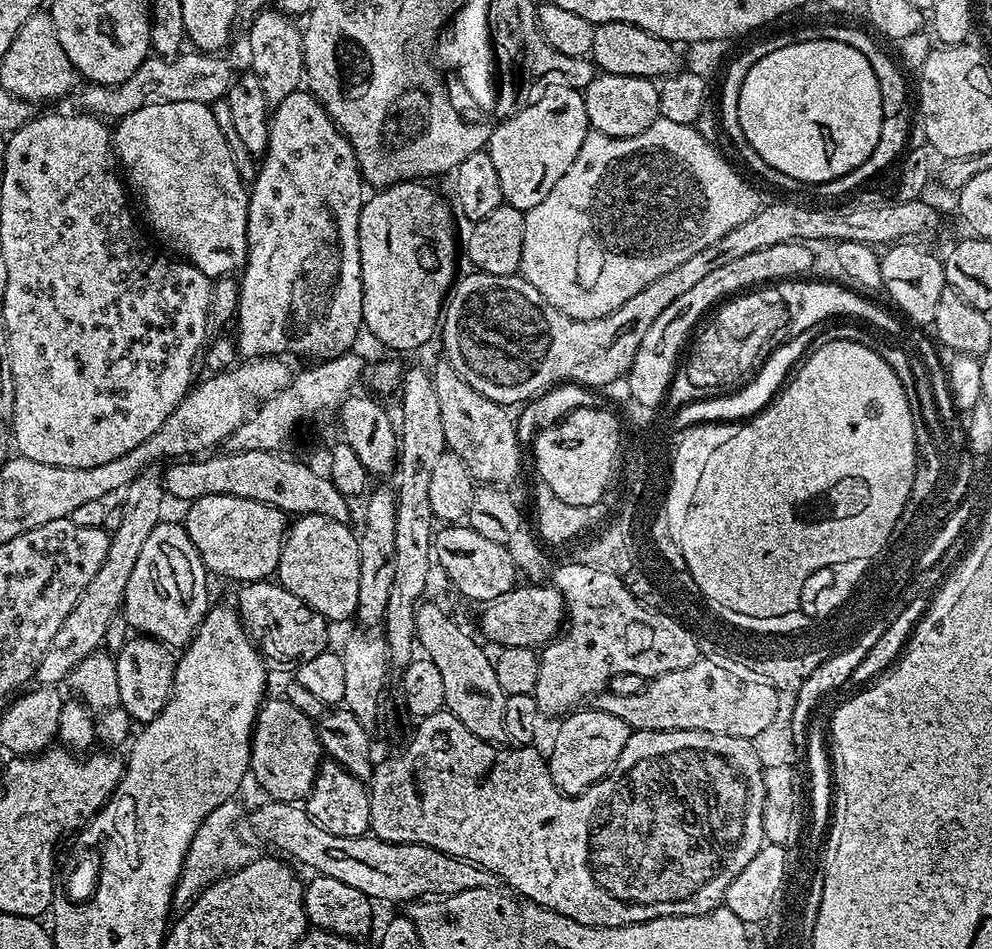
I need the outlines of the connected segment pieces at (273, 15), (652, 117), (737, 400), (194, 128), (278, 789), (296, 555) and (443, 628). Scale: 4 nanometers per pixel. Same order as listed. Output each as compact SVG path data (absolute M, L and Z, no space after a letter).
M268 6L252 17L247 28L248 52L252 55L250 70L260 80L262 94L266 96L268 105L278 105L282 98L297 91L305 79L304 33L301 25L292 16Z
M597 74L587 88L583 89L586 118L595 131L614 138L630 138L645 132L654 121L661 119L658 106L659 87L647 76L610 76Z
M820 326L808 328L802 334L798 334L792 340L788 340L785 344L773 347L771 351L767 353L767 356L769 355L768 361L766 361L766 356L763 363L759 365L755 375L747 381L749 384L736 394L724 396L722 398L714 398L704 402L692 402L686 405L684 408L684 416L688 419L686 420L687 423L689 425L696 425L705 422L729 422L734 421L742 415L754 416L757 412L761 412L762 409L768 407L768 405L772 403L774 397L781 391L782 385L789 379L793 369L805 359L806 353L813 347L812 340L820 342L825 339L822 329L823 327Z
M166 101L161 102L147 102L140 109L134 110L133 113L126 114L124 117L117 119L114 124L114 131L112 133L112 146L116 149L116 158L119 164L119 167L122 169L123 175L126 177L127 183L130 185L131 191L134 193L136 191L136 196L140 199L140 204L144 207L144 216L148 219L148 224L150 227L156 231L156 236L165 244L163 247L165 249L171 250L177 257L183 258L187 263L193 264L198 270L202 270L202 274L206 274L209 278L219 278L222 276L230 276L236 273L239 273L243 269L244 265L248 263L248 194L249 189L246 187L244 181L240 179L238 170L234 166L234 157L231 156L230 149L227 145L226 138L223 137L222 131L218 128L218 123L214 120L214 114L212 113L211 107L207 104L199 104L194 101L184 101L184 102L170 102Z
M269 699L261 707L254 725L252 738L252 759L250 761L250 772L256 780L269 792L272 800L283 800L285 802L303 801L312 792L316 781L316 772L322 763L322 747L318 735L318 728L313 721L309 720L297 710L294 705L289 704L287 699Z
M301 516L295 521L296 525L291 525L290 531L287 533L284 549L280 555L280 565L276 567L275 575L278 577L278 583L281 588L290 590L290 594L294 594L298 598L302 598L302 602L306 602L318 614L322 614L324 619L329 622L335 620L352 620L356 614L358 606L358 576L360 574L360 542L355 531L351 532L351 527L348 524L340 524L336 520L331 520L325 516Z
M421 603L416 611L416 639L423 655L438 666L445 686L444 708L453 712L478 738L500 742L505 739L506 702L502 686L498 686L498 674L493 657L455 620L447 616L436 604Z

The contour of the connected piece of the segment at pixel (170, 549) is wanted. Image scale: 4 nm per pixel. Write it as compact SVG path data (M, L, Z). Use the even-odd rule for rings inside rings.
M162 522L154 526L150 538L142 542L142 554L138 554L134 574L130 574L130 583L126 585L122 615L124 619L132 616L127 627L141 636L151 636L153 640L164 636L162 643L172 640L169 648L183 649L180 640L189 644L209 610L208 579L210 573L194 542L190 542L183 523Z

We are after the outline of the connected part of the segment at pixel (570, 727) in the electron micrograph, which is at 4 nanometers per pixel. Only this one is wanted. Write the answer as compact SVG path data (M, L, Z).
M576 710L563 717L564 725L556 736L556 747L552 750L556 755L552 758L554 778L566 796L580 796L609 775L620 761L630 735L629 726L622 722L622 718L595 710L584 711Z

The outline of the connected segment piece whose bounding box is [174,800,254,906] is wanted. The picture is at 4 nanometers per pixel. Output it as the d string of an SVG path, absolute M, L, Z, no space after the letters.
M231 800L218 806L203 820L202 826L191 840L190 850L184 862L183 874L176 888L175 903L180 906L191 903L216 880L244 868L254 858L251 846L238 832L241 808Z

